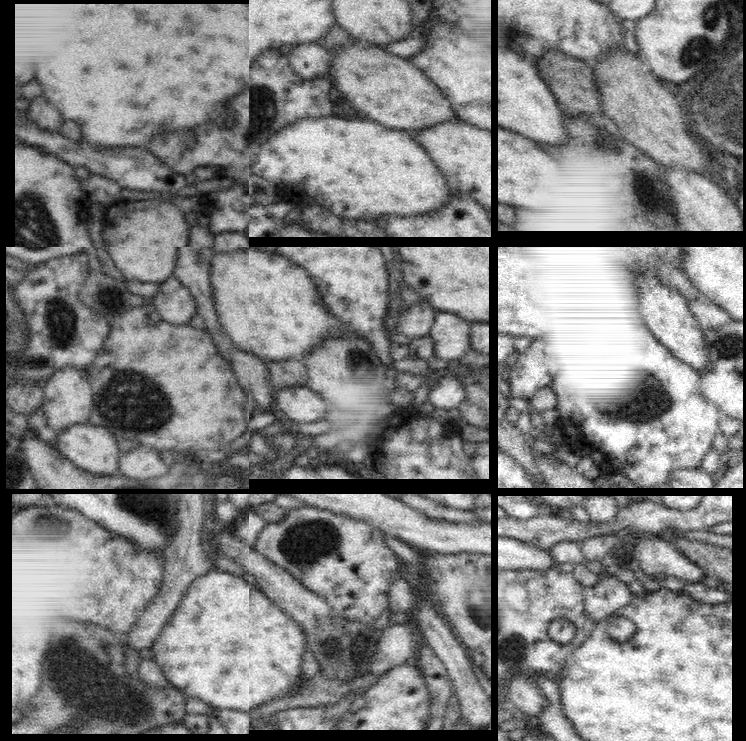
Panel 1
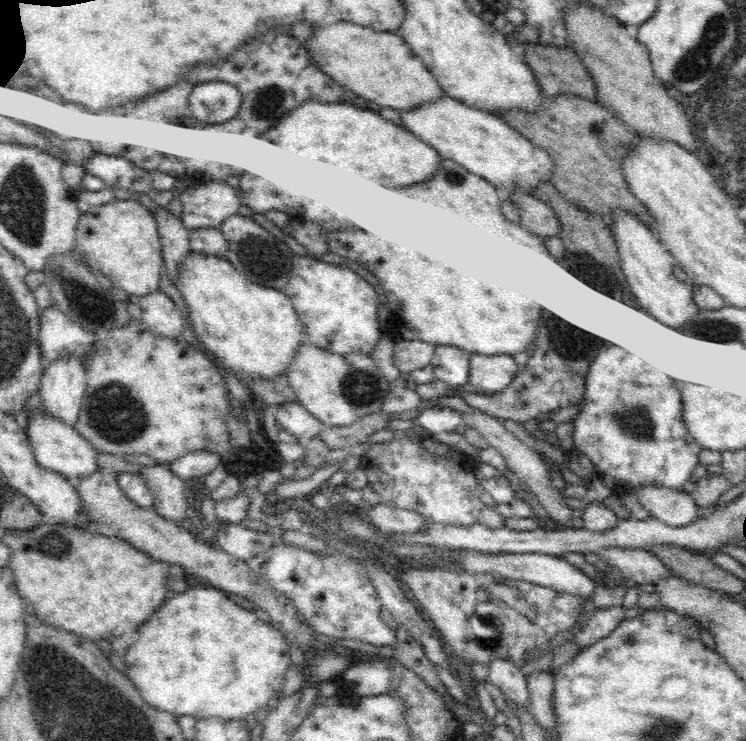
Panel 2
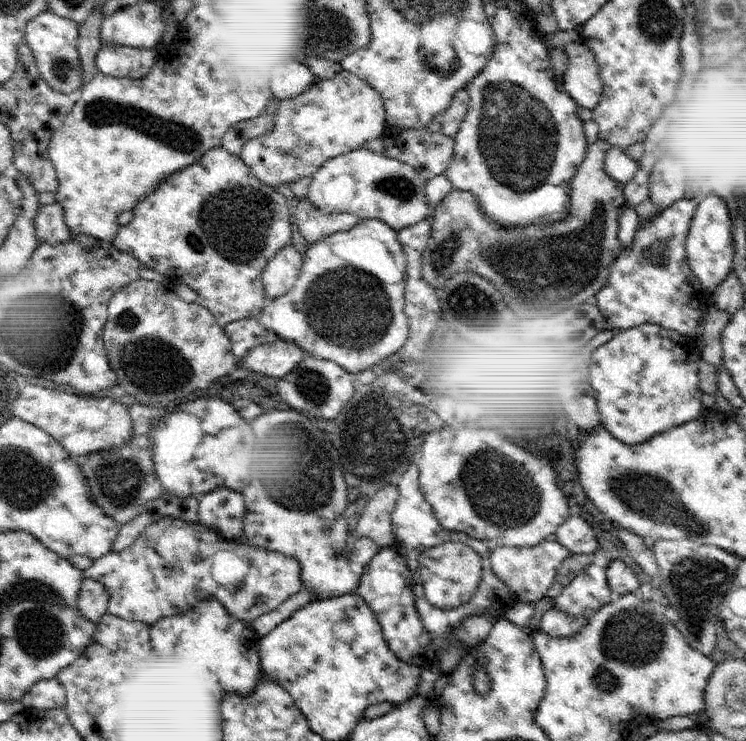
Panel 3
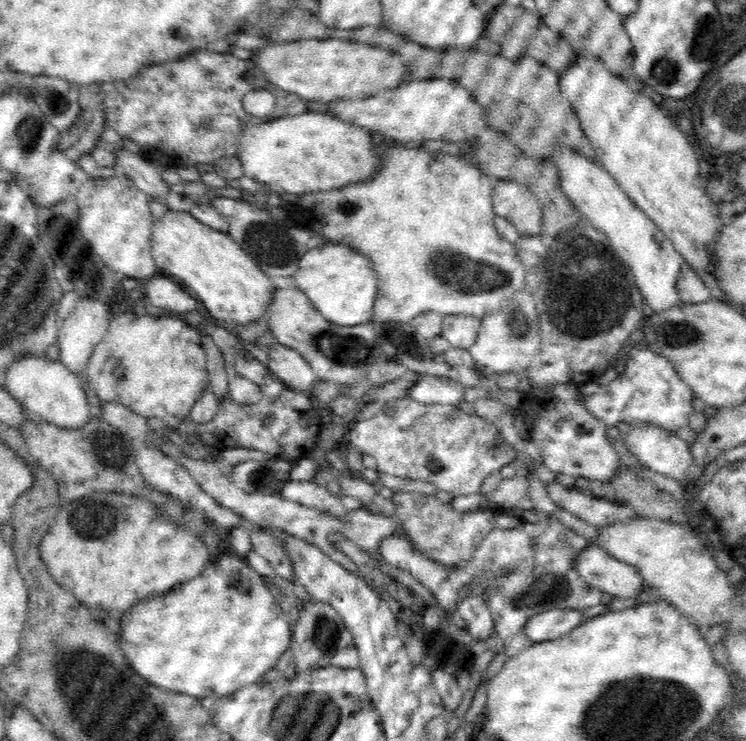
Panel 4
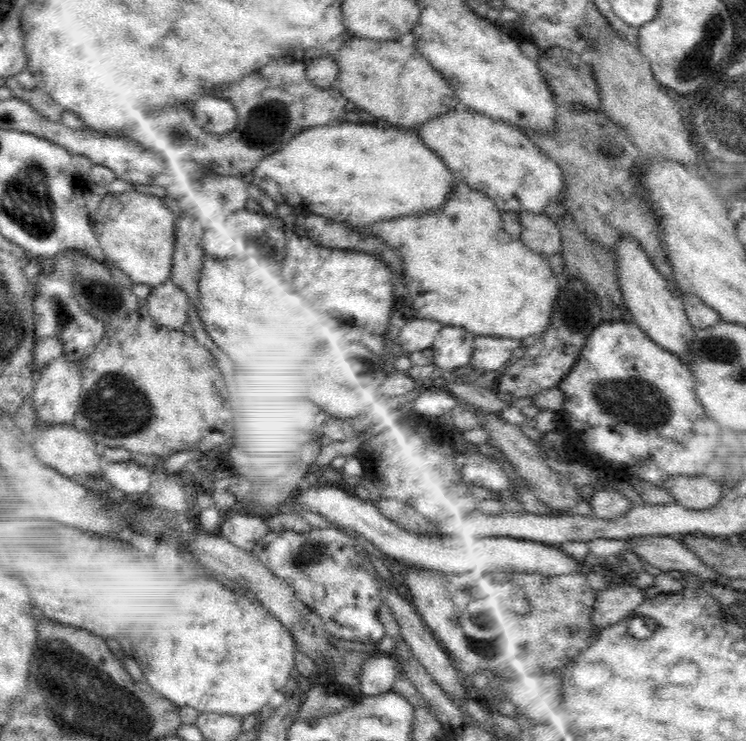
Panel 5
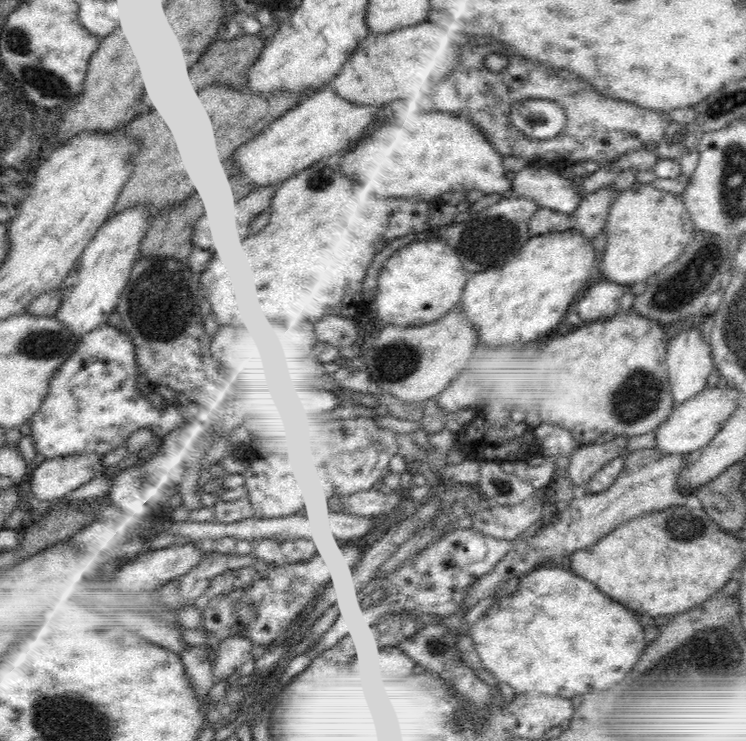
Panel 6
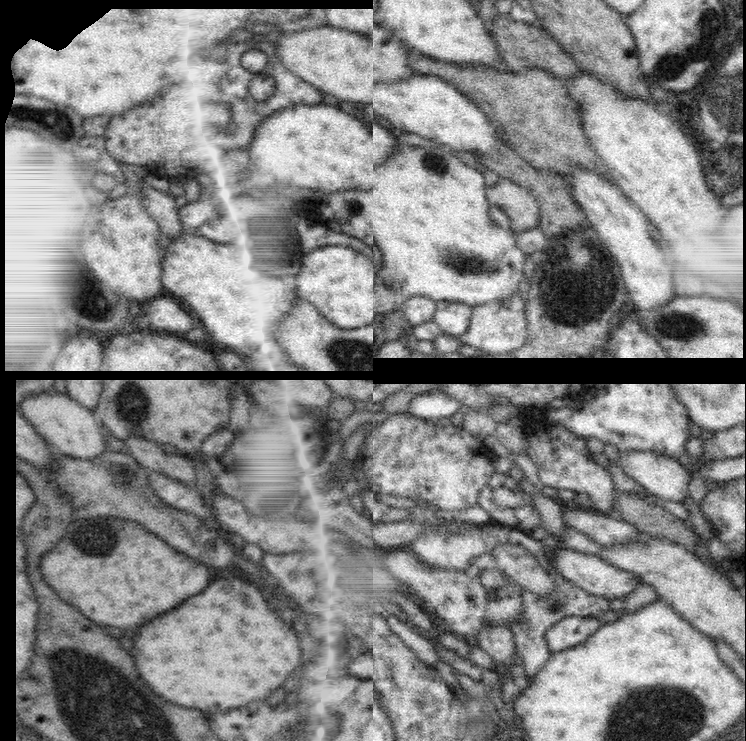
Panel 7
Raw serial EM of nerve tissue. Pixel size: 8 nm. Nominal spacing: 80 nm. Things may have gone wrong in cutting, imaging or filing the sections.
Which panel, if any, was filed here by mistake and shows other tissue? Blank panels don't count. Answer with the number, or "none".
3

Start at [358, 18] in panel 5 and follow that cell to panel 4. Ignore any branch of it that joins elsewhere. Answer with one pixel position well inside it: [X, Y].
[346, 5]

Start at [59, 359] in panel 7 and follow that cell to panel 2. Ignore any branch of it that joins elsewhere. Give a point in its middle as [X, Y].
[62, 387]

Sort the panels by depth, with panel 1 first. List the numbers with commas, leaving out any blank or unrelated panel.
1, 5, 2, 6, 7, 4

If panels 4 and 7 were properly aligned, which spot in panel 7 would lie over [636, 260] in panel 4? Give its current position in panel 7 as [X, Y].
[627, 250]

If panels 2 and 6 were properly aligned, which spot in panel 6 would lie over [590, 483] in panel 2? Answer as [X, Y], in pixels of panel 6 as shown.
[133, 462]

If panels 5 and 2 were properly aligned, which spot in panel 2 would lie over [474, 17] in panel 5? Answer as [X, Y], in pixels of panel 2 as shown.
[471, 23]

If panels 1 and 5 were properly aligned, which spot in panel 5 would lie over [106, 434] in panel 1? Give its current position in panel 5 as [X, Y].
[90, 445]

